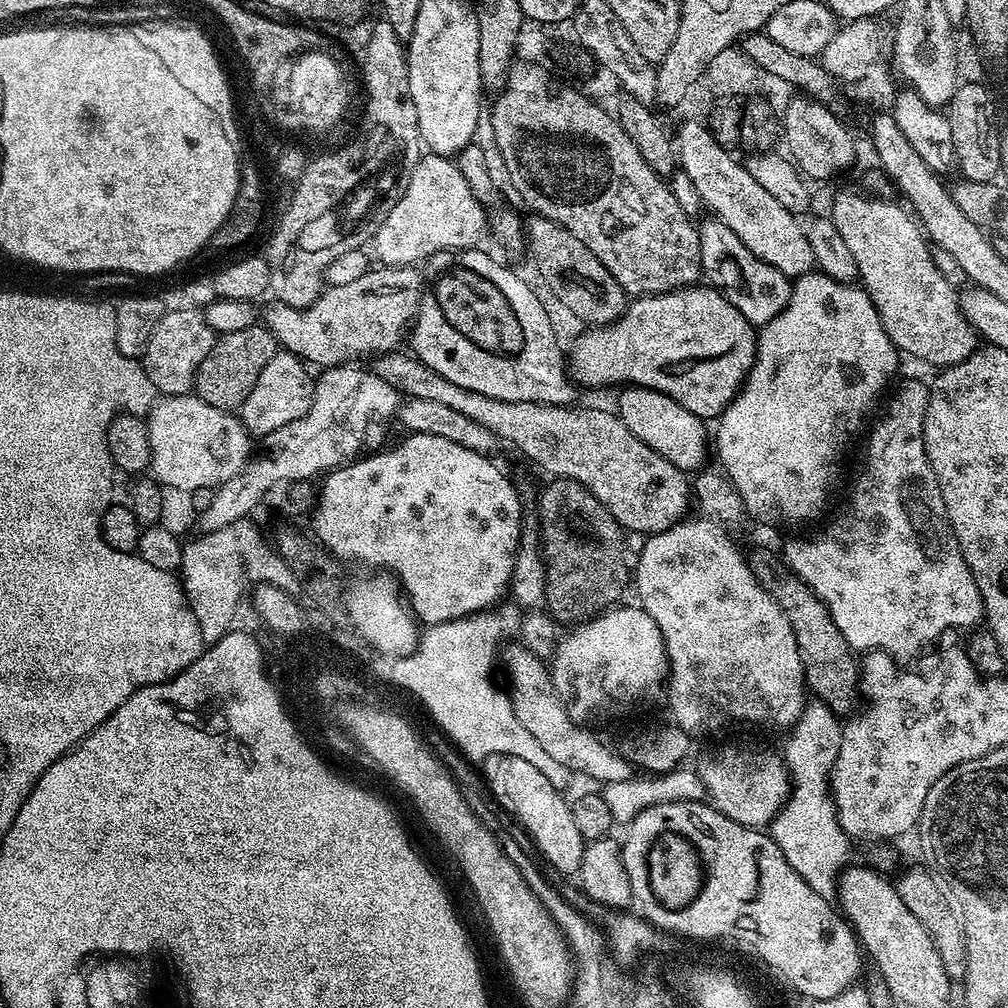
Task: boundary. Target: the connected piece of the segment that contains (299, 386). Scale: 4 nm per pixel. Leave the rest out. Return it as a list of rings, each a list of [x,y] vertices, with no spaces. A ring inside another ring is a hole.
[[[278,350],[274,354],[274,358],[270,358],[270,362],[266,362],[266,366],[262,366],[262,374],[258,374],[258,382],[254,386],[254,390],[250,390],[250,394],[246,394],[246,402],[242,402],[242,406],[238,409],[240,421],[244,423],[244,428],[256,438],[269,436],[274,430],[282,430],[282,426],[286,426],[286,422],[294,422],[298,418],[302,418],[306,414],[306,410],[310,410],[310,402],[312,401],[312,389],[314,387],[314,376],[310,371],[309,365],[300,357],[292,352]]]

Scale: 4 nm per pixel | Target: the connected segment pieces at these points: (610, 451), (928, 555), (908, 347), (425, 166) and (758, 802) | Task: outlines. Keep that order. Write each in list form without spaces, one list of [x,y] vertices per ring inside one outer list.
[[[384,352],[375,357],[374,371],[382,382],[394,386],[394,390],[405,397],[427,398],[441,406],[450,406],[450,410],[458,410],[458,414],[466,414],[466,418],[478,422],[497,441],[513,444],[526,459],[533,460],[542,471],[549,472],[549,477],[570,478],[586,486],[586,490],[590,490],[590,494],[610,510],[621,528],[628,532],[642,532],[649,537],[670,530],[670,526],[685,519],[690,508],[689,477],[666,462],[662,454],[650,450],[646,442],[638,442],[615,411],[486,398],[486,394],[454,386],[454,382],[442,378],[442,374],[434,374],[430,366],[405,352]]]
[[[908,380],[892,396],[884,417],[876,424],[872,437],[868,440],[868,453],[864,456],[864,469],[852,488],[852,501],[848,509],[841,514],[837,520],[832,520],[817,536],[809,540],[792,540],[784,548],[783,563],[788,571],[808,585],[812,593],[819,598],[829,611],[830,618],[834,620],[834,626],[842,630],[842,638],[857,653],[867,654],[869,652],[884,652],[897,662],[905,662],[911,656],[919,657],[927,644],[935,645],[951,628],[968,628],[972,630],[977,627],[976,623],[984,620],[984,603],[982,594],[978,594],[978,586],[974,582],[974,576],[970,574],[970,566],[966,566],[966,558],[962,558],[962,546],[958,546],[958,538],[954,538],[954,530],[948,521],[946,506],[942,502],[942,492],[938,490],[938,480],[934,478],[934,470],[928,461],[926,446],[924,445],[924,419],[926,418],[926,406],[928,405],[928,393],[930,391],[927,383],[920,380]]]
[[[860,190],[840,192],[832,204],[830,219],[834,226],[838,226],[838,234],[842,234],[842,242],[846,242],[846,250],[850,250],[854,266],[858,266],[859,283],[874,302],[878,318],[892,340],[892,345],[901,353],[909,352],[914,359],[937,364],[937,369],[943,370],[970,358],[970,354],[978,347],[978,337],[962,314],[957,289],[942,278],[941,271],[935,265],[933,249],[913,213],[907,207],[899,208],[894,201],[892,198],[865,194]]]
[[[424,154],[414,166],[402,198],[376,231],[374,245],[381,265],[416,266],[439,252],[477,247],[483,232],[485,235],[484,207],[474,198],[456,163],[447,156]]]
[[[726,746],[708,757],[696,771],[709,803],[732,821],[748,828],[763,829],[771,825],[791,792],[788,767],[779,753]]]

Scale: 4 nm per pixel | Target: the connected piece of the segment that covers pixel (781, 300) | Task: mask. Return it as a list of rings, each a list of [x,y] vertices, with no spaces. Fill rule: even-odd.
[[[717,218],[699,225],[700,267],[707,283],[720,291],[753,326],[763,326],[780,313],[788,304],[792,284],[774,266],[759,260],[742,240]]]

